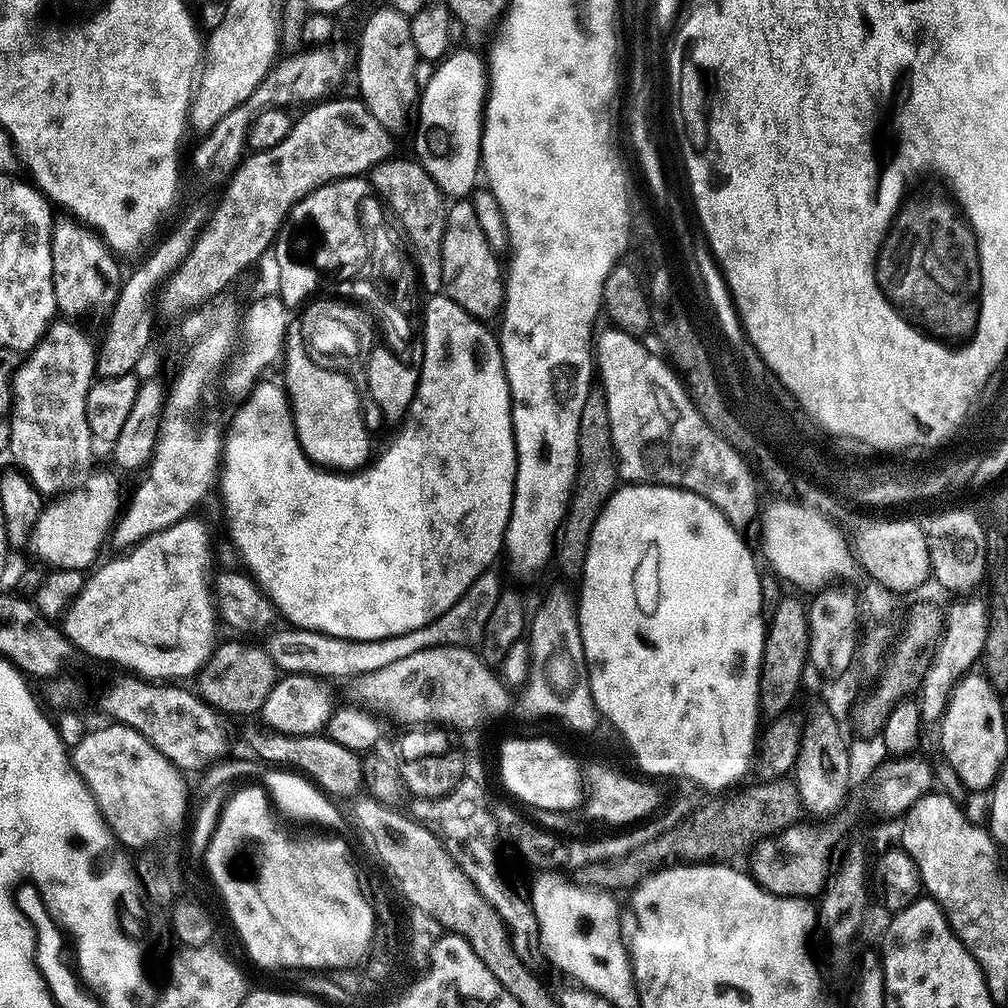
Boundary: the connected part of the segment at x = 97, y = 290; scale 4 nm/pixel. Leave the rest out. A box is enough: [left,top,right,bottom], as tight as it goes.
[52,214,122,317]

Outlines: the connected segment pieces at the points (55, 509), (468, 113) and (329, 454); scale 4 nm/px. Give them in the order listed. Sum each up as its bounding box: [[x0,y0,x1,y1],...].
[[30,472,122,569],[414,46,488,200],[282,322,374,474]]

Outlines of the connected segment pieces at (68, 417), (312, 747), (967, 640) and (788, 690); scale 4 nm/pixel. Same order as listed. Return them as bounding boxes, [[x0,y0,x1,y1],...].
[[8,322,98,494],[252,734,365,798],[918,598,988,721],[759,595,808,717]]

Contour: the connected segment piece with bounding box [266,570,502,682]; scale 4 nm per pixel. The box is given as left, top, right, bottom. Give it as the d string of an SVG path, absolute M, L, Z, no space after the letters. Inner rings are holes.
M495 571L483 572L434 622L426 626L418 626L418 630L410 630L406 634L398 634L381 640L347 640L346 638L334 638L321 632L311 632L305 628L293 628L291 626L277 627L267 633L266 647L270 658L276 663L281 673L293 676L314 676L325 681L338 680L342 676L351 678L362 677L374 670L388 666L390 662L396 662L398 658L408 658L410 654L416 654L418 650L426 650L434 646L458 646L459 648L472 648L479 645L480 639L486 630L486 621L494 610L494 602L498 602L502 585L495 576Z

